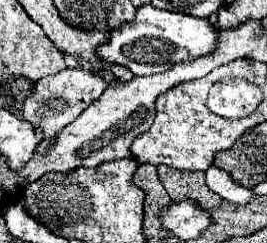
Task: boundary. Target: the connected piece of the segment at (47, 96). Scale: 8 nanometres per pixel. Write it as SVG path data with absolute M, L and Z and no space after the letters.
M82 67L64 69L64 71L56 73L56 75L40 79L34 85L32 95L24 99L24 119L44 133L44 141L40 143L38 151L42 151L42 147L46 147L46 143L50 143L50 139L54 139L54 135L62 127L72 123L94 99L98 99L104 89L106 89L104 77L98 75L98 73L90 73L90 71L82 69Z

